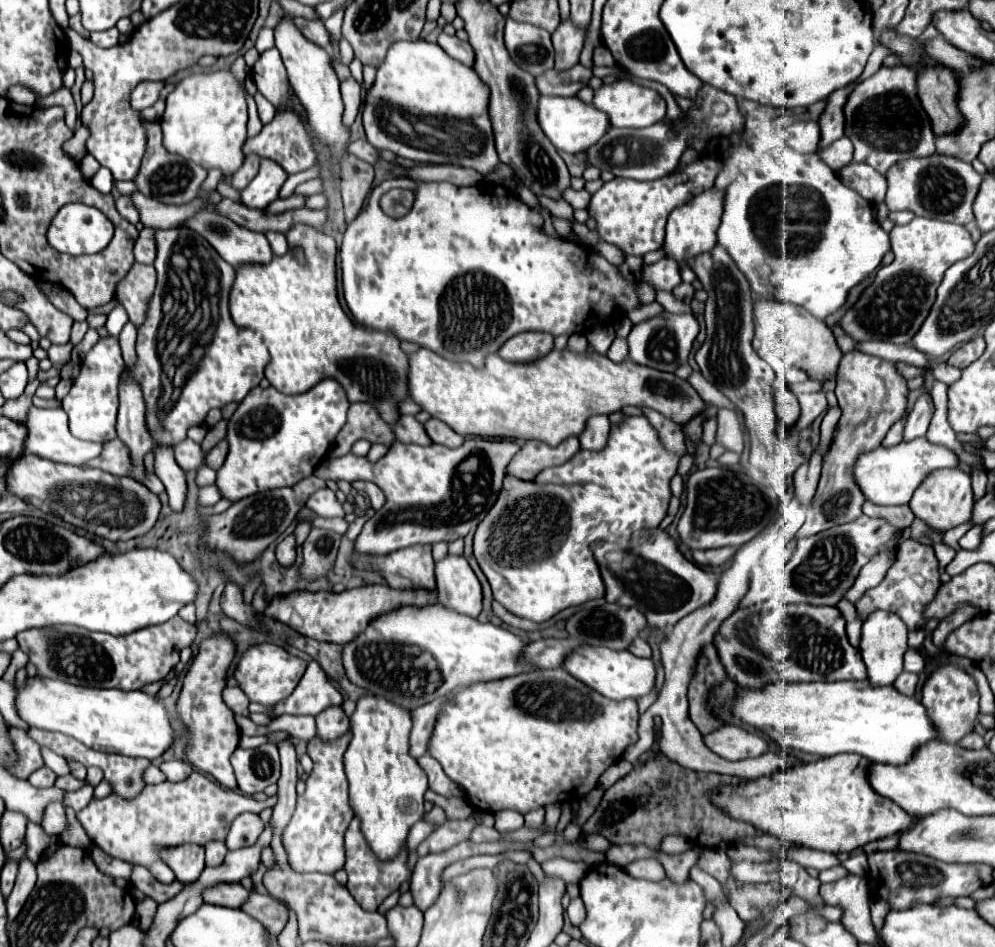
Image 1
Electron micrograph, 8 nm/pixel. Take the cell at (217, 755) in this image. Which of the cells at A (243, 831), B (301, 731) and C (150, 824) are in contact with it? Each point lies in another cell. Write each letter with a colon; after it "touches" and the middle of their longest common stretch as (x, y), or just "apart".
A: apart
B: apart
C: touches (215, 780)

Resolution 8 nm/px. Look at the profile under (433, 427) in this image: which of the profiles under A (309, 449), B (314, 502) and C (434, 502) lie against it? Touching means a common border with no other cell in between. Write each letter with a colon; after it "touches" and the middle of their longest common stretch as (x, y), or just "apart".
A: apart
B: apart
C: touches (448, 446)

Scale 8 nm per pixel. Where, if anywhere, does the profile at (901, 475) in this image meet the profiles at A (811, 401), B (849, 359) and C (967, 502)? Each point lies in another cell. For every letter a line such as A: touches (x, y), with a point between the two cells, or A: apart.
A: apart
B: touches (852, 474)
C: touches (926, 477)

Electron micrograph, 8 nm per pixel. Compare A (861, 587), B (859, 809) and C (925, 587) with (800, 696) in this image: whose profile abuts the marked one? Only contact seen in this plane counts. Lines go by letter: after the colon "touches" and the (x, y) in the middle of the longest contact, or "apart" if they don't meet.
A: apart
B: touches (856, 754)
C: apart

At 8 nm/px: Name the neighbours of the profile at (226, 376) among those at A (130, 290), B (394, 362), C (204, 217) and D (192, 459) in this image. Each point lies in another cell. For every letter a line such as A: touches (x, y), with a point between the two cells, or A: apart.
A: touches (151, 297)
B: touches (245, 327)
C: touches (211, 245)
D: touches (179, 441)

